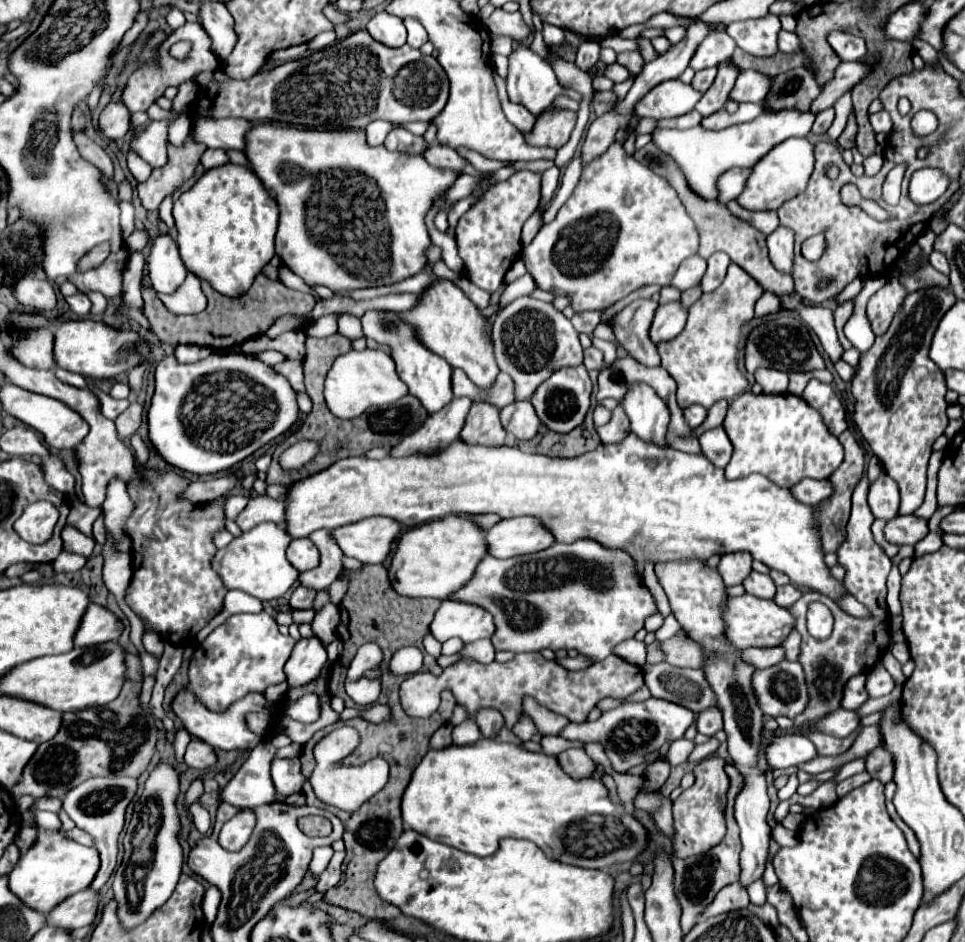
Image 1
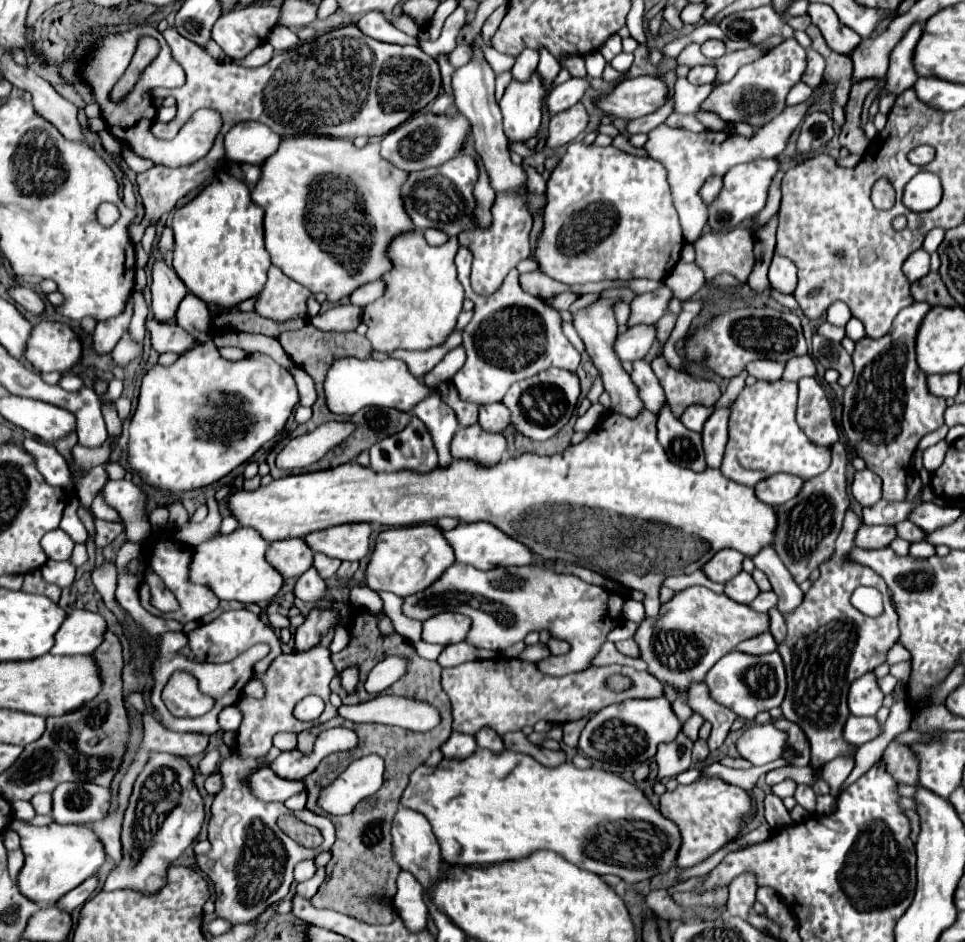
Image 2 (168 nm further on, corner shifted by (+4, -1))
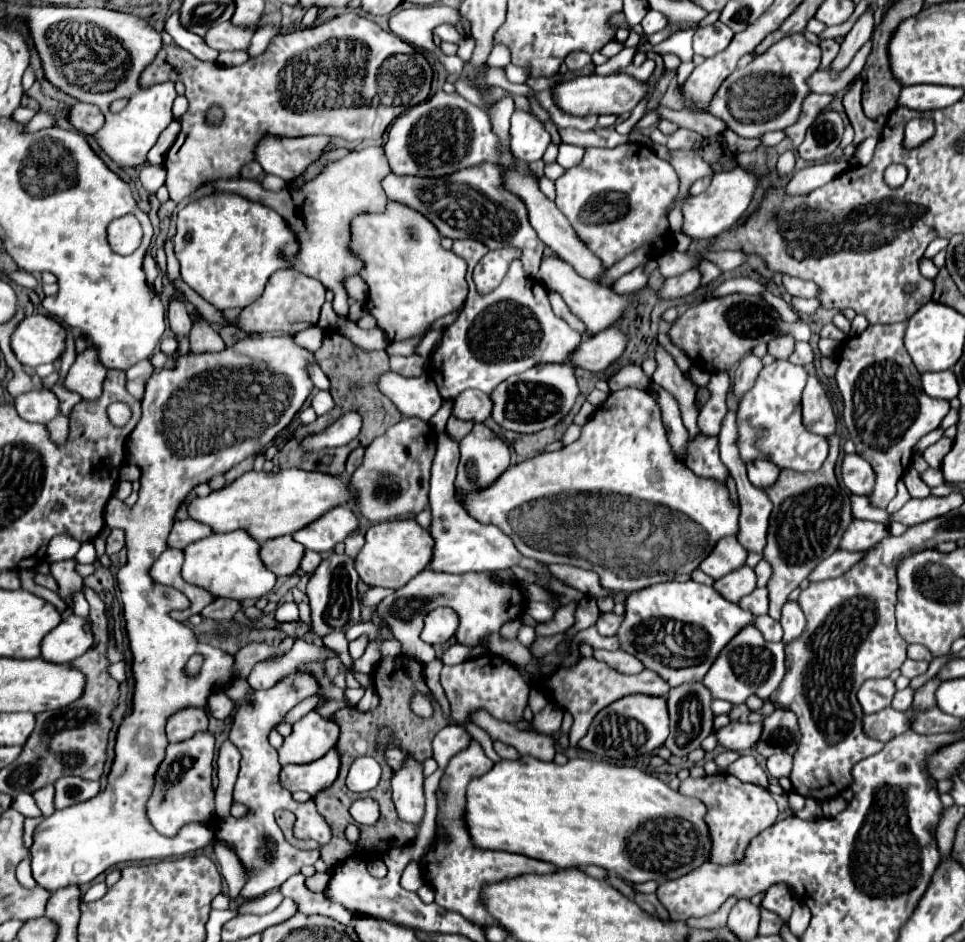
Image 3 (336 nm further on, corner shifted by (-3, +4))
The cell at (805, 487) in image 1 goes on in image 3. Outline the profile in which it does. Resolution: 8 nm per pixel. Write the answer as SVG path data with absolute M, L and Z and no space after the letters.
M753 461L747 465L747 473L749 481L757 489L769 489L769 485L773 485L773 481L777 481L777 477L781 475L781 469L777 469L777 465L773 465L771 461Z

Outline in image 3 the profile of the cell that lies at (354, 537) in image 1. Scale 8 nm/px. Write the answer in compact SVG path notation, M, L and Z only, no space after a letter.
M335 507L305 529L293 533L295 541L317 553L331 553L337 543L343 543L353 529L359 529L359 519L351 507Z

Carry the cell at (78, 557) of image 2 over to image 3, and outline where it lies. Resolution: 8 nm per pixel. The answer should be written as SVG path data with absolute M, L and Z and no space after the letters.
M65 559L65 561L51 563L51 575L59 583L61 597L69 605L73 605L71 603L71 593L79 591L83 587L83 577L77 573L77 559Z

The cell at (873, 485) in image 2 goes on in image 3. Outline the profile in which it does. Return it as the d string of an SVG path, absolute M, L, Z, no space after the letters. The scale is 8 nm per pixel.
M845 455L843 481L851 493L869 497L869 493L873 491L873 485L875 485L873 467L865 459L861 459L859 455Z

